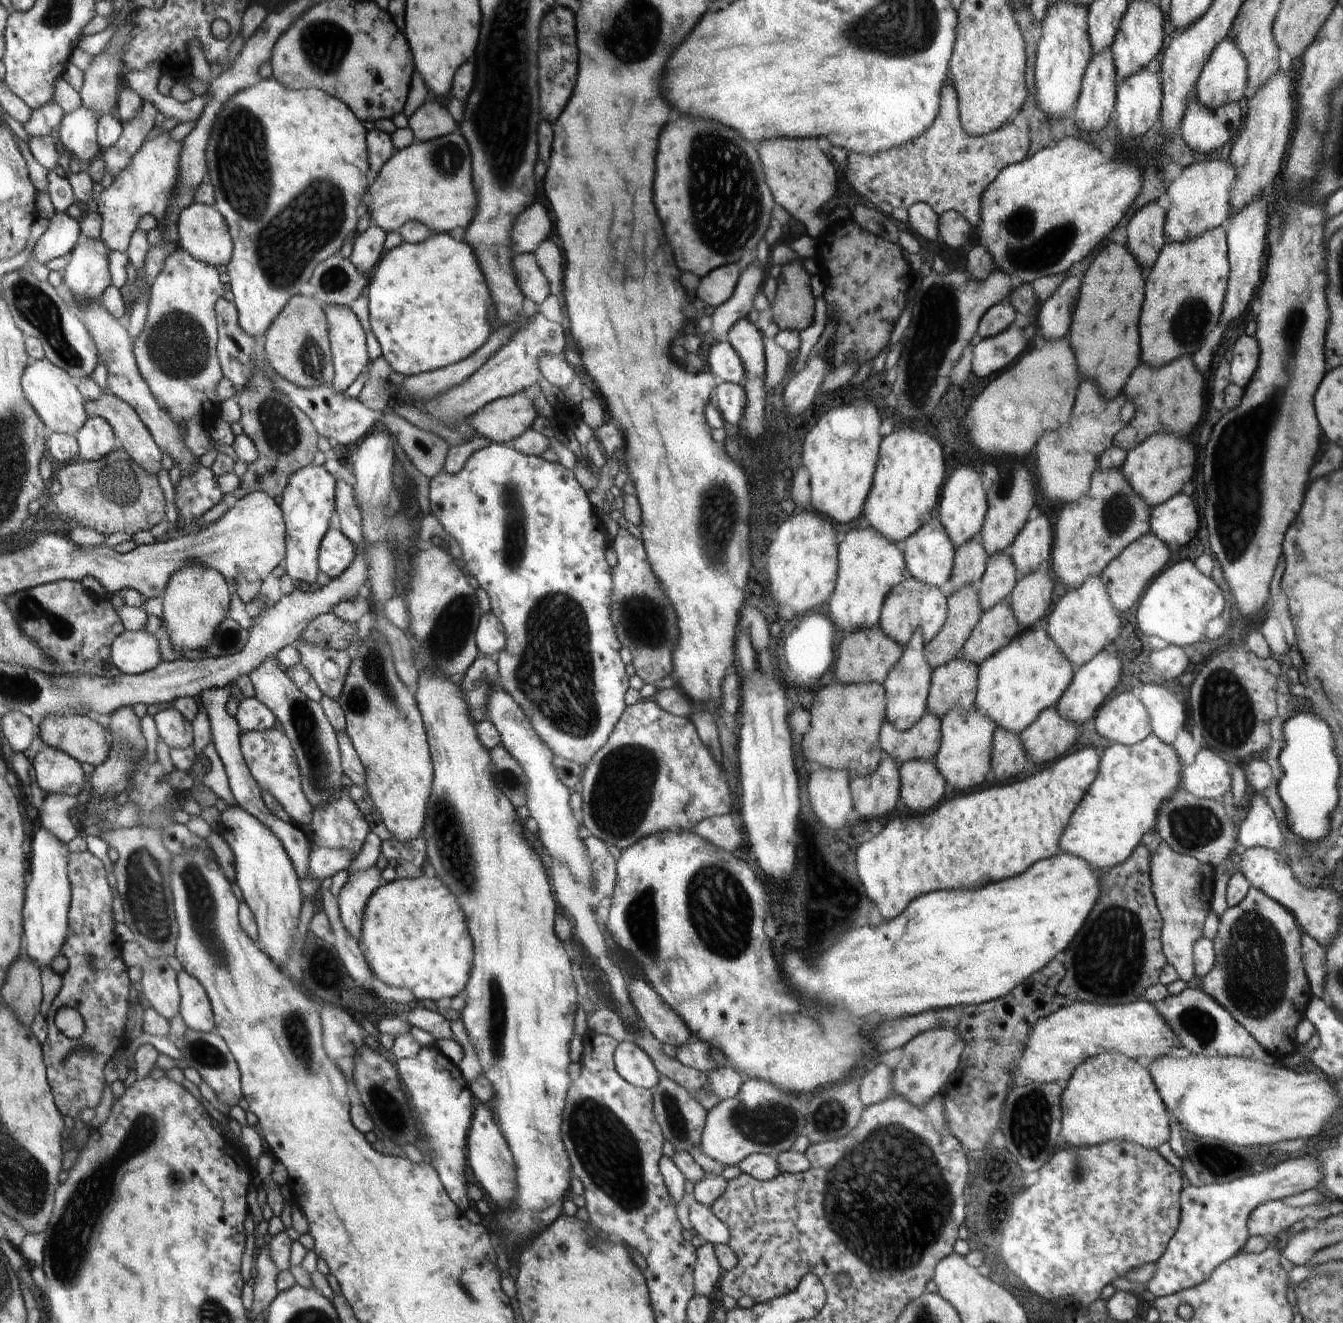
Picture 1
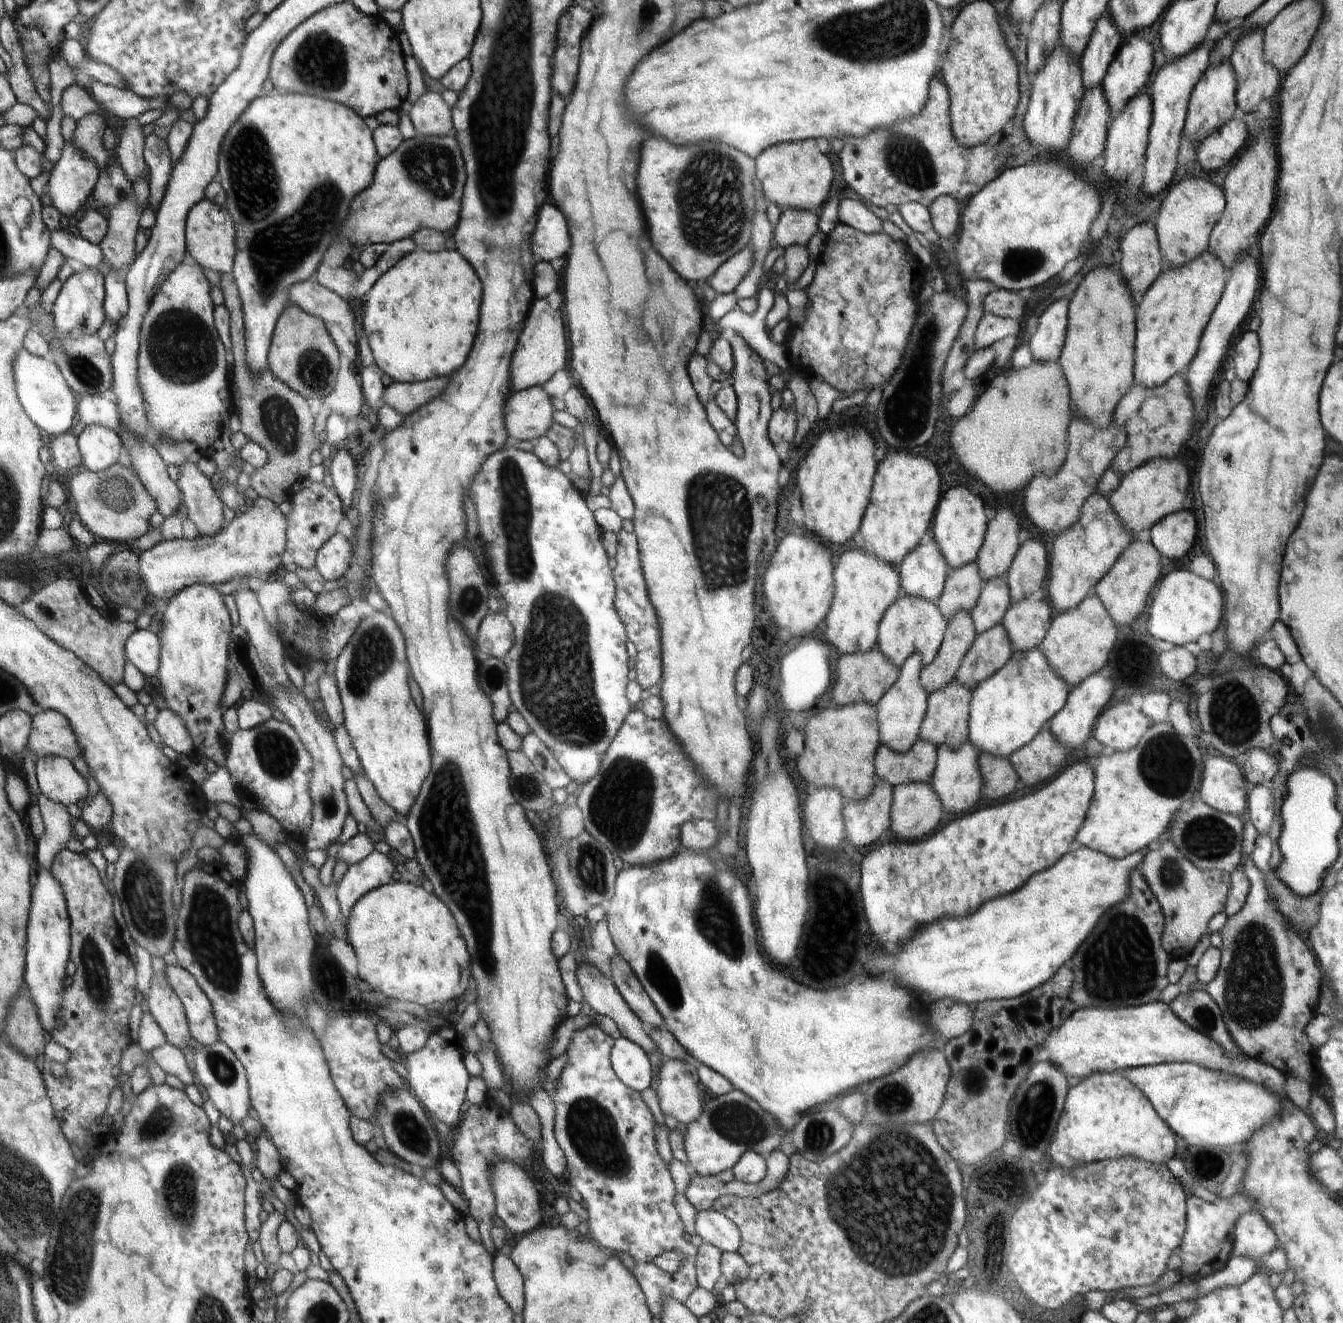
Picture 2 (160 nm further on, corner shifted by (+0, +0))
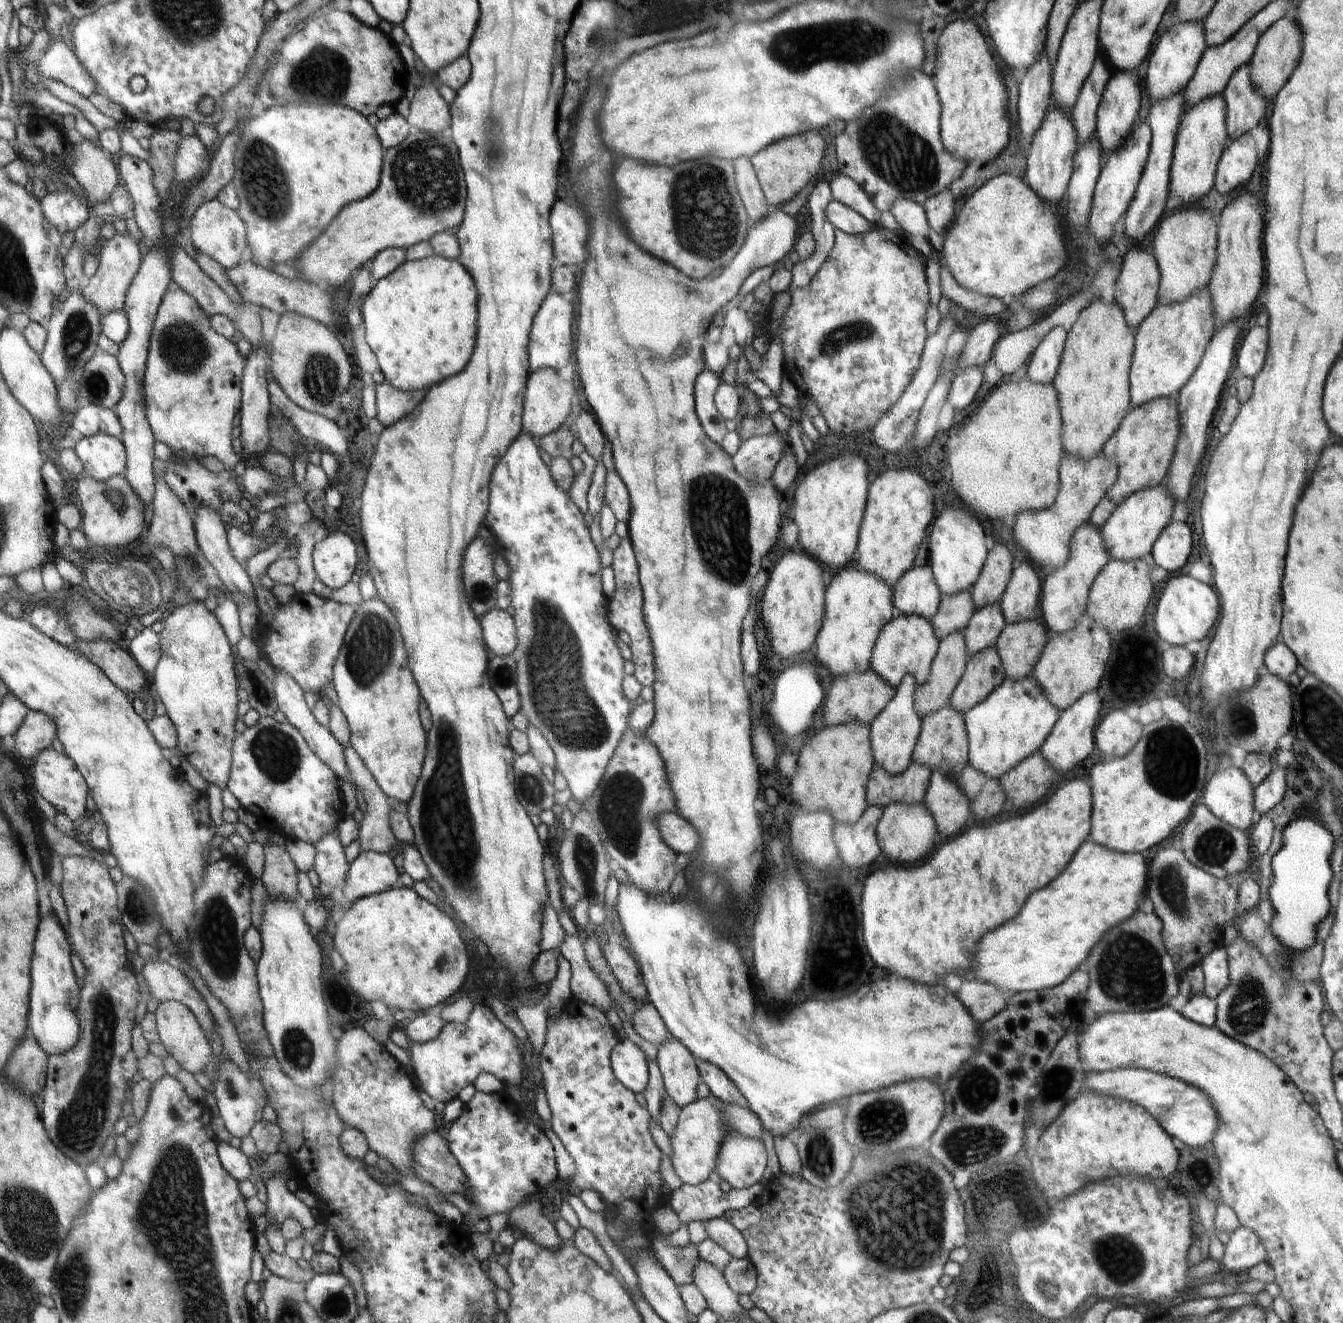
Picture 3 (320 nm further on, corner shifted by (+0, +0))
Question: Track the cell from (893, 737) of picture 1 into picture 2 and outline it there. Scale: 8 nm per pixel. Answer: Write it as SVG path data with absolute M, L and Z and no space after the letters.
M919 738L907 753L893 752L886 745L877 751L877 773L892 785L928 783L937 763L935 744Z

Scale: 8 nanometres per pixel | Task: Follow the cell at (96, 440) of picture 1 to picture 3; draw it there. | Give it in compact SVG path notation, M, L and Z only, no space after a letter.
M99 434L83 437L72 445L84 470L94 480L104 482L113 476L125 476L128 453L120 438Z

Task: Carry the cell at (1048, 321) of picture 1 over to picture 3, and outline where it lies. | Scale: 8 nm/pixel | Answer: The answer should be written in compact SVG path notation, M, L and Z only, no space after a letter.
M1062 327L1050 329L1039 342L1030 358L1027 379L1038 384L1050 384L1060 366L1060 354L1067 334Z

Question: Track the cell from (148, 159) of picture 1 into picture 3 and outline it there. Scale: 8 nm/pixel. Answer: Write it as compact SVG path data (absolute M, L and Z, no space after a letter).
M117 234L113 239L106 240L98 254L99 266L96 273L87 278L84 286L80 289L81 295L94 306L101 319L105 314L112 311L124 311L125 296L138 272L141 263L141 254L138 250L138 241L130 234L128 236Z

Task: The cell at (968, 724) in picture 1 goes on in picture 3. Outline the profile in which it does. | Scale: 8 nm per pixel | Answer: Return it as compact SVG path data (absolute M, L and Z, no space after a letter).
M939 771L931 774L923 804L932 813L943 840L958 836L970 820L972 805L964 790L957 784L956 778L946 777Z

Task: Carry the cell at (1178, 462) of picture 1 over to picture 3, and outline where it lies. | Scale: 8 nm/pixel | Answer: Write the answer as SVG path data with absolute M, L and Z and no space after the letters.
M1167 485L1146 487L1133 495L1126 497L1120 505L1115 507L1110 518L1099 530L1106 552L1115 561L1140 561L1146 554L1150 554L1154 542L1170 523L1174 499L1167 490Z

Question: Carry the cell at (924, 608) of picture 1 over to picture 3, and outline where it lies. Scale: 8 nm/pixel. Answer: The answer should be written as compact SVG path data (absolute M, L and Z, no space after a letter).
M902 615L894 617L886 624L886 632L881 632L873 648L871 669L883 681L888 682L894 690L901 684L906 675L912 675L917 682L916 688L926 684L932 674L933 660L940 648L940 640L934 632L932 622L917 615Z

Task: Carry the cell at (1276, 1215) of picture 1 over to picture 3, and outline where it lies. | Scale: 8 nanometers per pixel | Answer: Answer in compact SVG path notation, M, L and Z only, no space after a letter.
M1240 1227L1230 1235L1220 1261L1224 1272L1236 1274L1266 1260L1266 1251L1258 1237L1249 1228Z

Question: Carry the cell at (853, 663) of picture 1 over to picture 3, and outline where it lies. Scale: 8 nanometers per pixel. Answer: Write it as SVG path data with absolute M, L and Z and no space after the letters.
M871 667L863 673L838 677L830 686L824 702L825 726L837 727L852 721L869 725L885 710L895 694L896 690L888 682L883 681Z

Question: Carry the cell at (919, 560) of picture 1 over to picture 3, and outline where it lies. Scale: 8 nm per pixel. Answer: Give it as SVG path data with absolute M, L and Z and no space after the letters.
M930 564L910 569L897 580L893 587L893 604L898 607L899 614L917 615L932 622L934 615L937 613L942 596L940 589L937 587L936 578L933 575L933 569Z

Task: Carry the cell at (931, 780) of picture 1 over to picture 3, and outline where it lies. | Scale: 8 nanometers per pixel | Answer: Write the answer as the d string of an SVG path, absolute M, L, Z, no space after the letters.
M923 802L915 805L894 803L885 808L877 827L877 836L888 860L896 864L914 865L920 862L922 856L932 854L936 827L937 824L932 813L929 812Z

